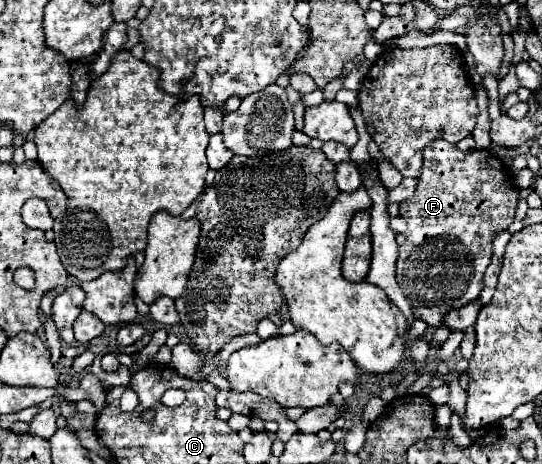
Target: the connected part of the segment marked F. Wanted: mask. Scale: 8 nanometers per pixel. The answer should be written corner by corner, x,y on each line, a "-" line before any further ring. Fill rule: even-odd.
435,141
431,143
431,147
427,147
427,151
423,151
423,167
421,167
421,175
417,179
417,189
415,189
415,195
401,201
399,203
399,215
403,219
407,219
407,231
405,233
399,233
397,235
397,251
399,251
399,259
397,259
397,279
399,279
399,285
403,287
403,293
407,295
407,299
411,301
411,307
413,307
413,313
415,317
423,319
429,327
439,327
443,325
445,321
445,315
451,311
451,309
461,309
469,303
473,303
481,289
483,289
483,273
487,269
487,265
491,263
491,243
495,239
495,235
503,229
507,229
511,223
513,223
513,217
515,217
515,211
517,211
517,201
519,201
519,195
517,195
517,187
507,171
507,167
503,165
503,161
495,159
489,151
481,151
481,149
475,149
475,151
459,151
455,145
447,143
447,141

